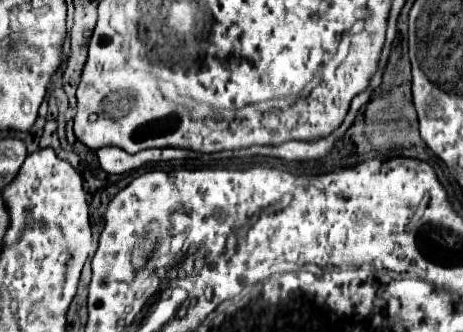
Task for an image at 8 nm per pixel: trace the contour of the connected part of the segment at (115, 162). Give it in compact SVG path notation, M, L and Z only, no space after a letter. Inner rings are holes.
M105 146L105 148L97 150L99 164L107 174L123 174L123 172L135 170L143 164L157 162L159 156L161 156L161 150L157 150L157 148L155 150L143 150L143 152L137 152L133 156L127 154L125 150L117 148L117 146Z

